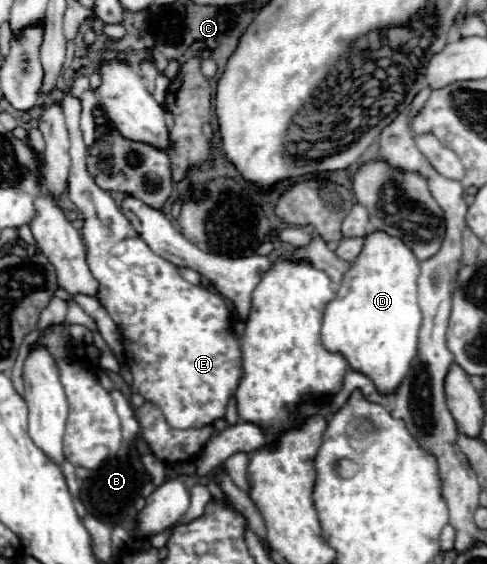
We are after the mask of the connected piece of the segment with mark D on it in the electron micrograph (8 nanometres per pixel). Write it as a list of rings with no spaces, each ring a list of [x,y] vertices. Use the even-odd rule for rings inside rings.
[[[373,232],[365,240],[361,256],[357,256],[353,268],[345,274],[337,298],[325,308],[321,330],[325,348],[333,354],[341,354],[355,372],[369,376],[383,396],[397,394],[419,352],[423,322],[419,307],[419,274],[421,262],[417,262],[401,240],[385,236],[385,232]]]

